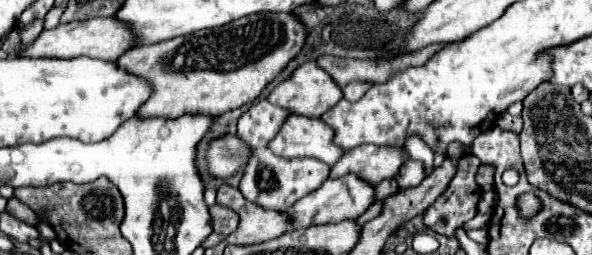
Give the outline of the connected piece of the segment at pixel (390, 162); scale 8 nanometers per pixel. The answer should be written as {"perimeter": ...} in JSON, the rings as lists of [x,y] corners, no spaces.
{"perimeter":[[[357,146],[345,152],[337,164],[331,166],[329,178],[355,174],[369,186],[377,186],[385,178],[397,176],[401,168],[401,150],[379,150],[379,146]]]}

